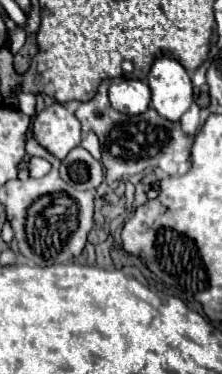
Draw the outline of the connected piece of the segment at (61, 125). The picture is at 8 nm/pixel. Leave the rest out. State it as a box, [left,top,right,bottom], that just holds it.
[33,103,81,159]

